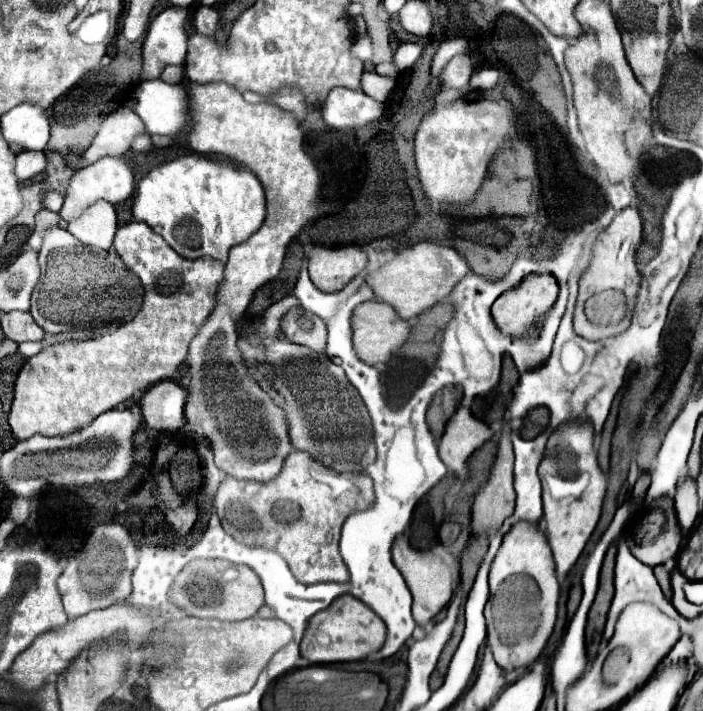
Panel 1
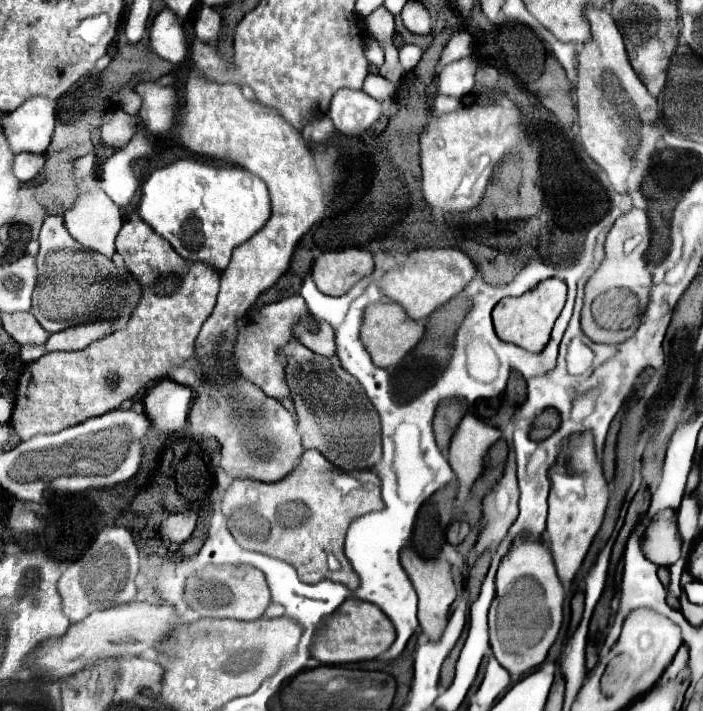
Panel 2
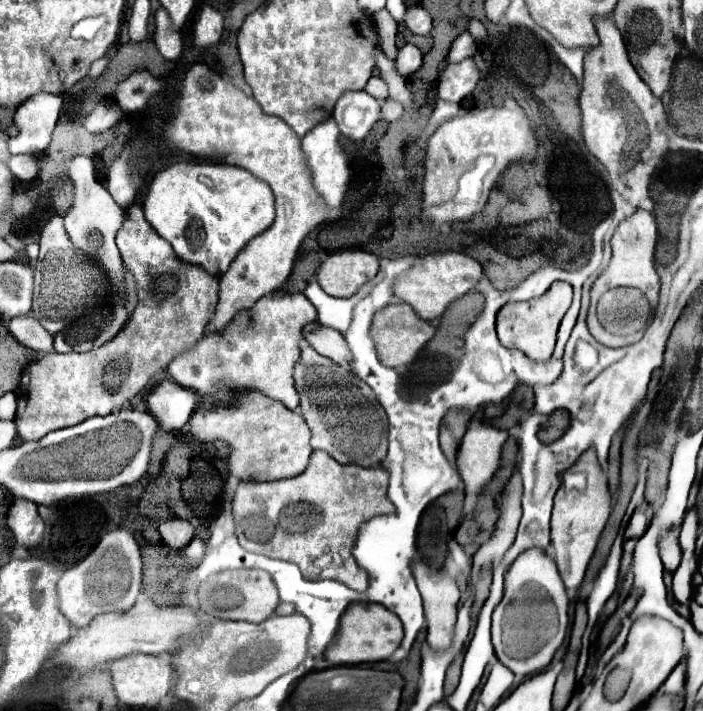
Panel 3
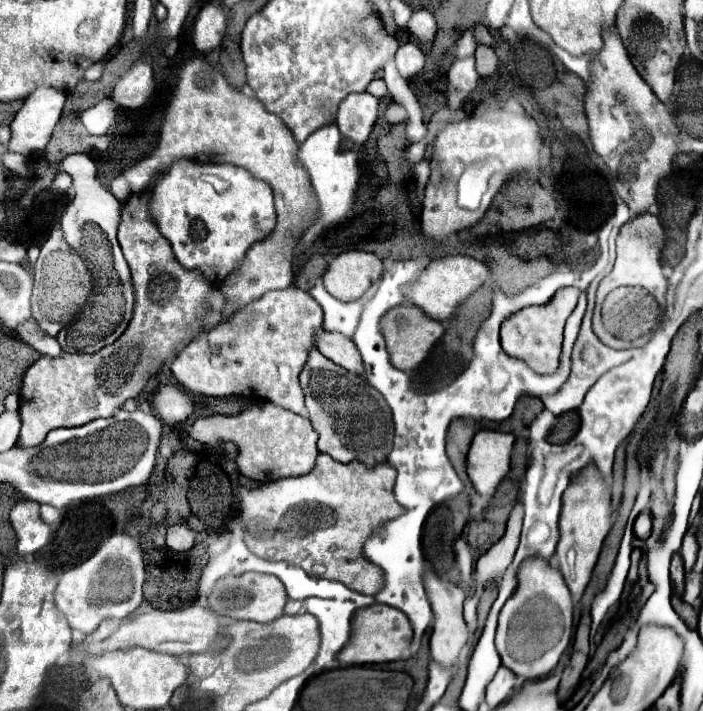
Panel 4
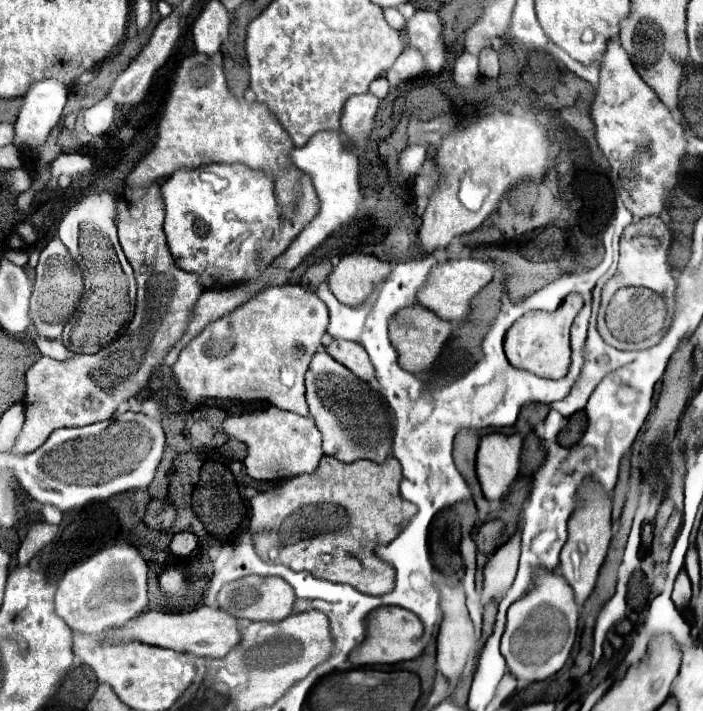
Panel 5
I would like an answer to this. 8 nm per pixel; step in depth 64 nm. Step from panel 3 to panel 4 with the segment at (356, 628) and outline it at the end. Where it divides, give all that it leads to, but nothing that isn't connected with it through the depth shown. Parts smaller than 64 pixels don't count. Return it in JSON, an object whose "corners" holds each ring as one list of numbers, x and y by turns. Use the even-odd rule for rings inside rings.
{"corners":[[372,604,372,606,356,610,350,620,350,626,352,626,350,640,336,656,336,660,342,666,380,664,380,662,398,660,400,654,408,650,410,640,412,640,412,628,408,624,408,618,400,610,392,606,384,606,384,604]]}

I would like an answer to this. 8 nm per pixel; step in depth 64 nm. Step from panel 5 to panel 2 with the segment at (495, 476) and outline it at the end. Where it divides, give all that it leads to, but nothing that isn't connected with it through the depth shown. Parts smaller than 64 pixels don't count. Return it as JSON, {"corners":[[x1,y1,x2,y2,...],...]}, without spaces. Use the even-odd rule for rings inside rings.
{"corners":[[466,412,450,438,448,444,448,464,458,476,458,492,466,500,474,480,482,474,482,460,488,448,500,438,500,430,492,428,470,412]]}

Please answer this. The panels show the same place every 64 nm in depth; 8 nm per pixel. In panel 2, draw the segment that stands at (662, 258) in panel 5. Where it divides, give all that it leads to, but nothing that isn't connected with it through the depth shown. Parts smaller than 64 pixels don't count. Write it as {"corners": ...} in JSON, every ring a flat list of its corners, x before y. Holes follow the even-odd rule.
{"corners":[[632,208,630,212,622,214,614,222,612,230,608,232,606,244,604,244,604,260,584,286,584,304,586,304,586,308,582,308,580,326,582,326,582,332,592,342,608,342,608,336,604,336,604,332,600,332,600,328,596,328,596,324,592,324,592,316,588,316,588,304,592,304,592,296,598,296,600,292,606,292,608,288,628,288,636,296,642,296,644,304,648,302,650,272,646,270,646,260,644,260,648,244,650,244,650,224,648,224,646,210]]}

